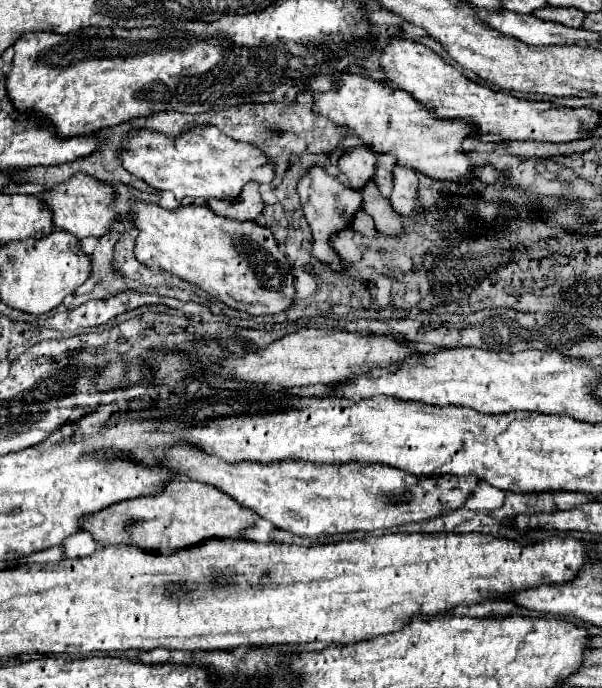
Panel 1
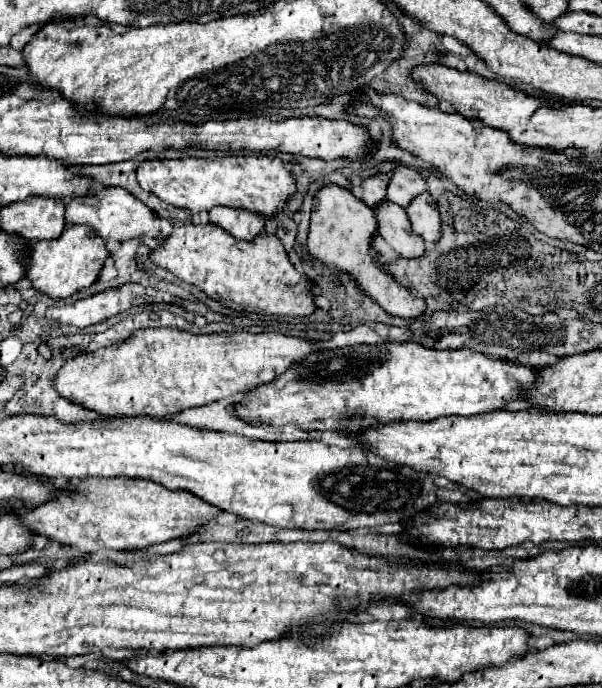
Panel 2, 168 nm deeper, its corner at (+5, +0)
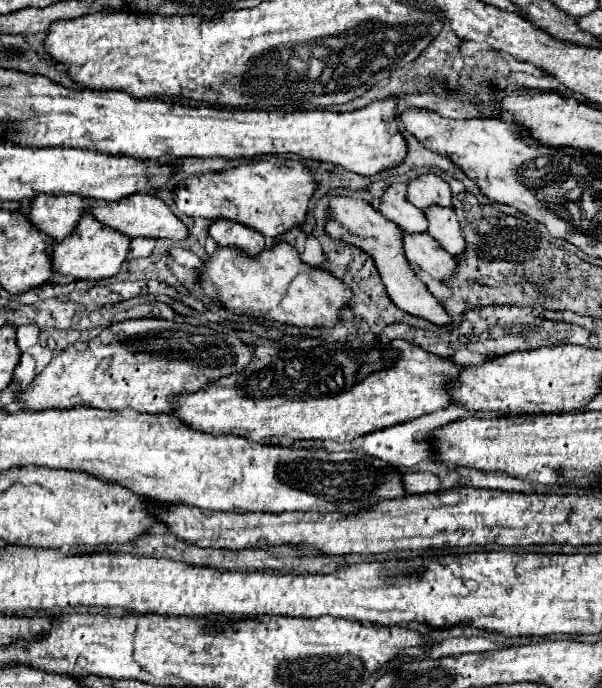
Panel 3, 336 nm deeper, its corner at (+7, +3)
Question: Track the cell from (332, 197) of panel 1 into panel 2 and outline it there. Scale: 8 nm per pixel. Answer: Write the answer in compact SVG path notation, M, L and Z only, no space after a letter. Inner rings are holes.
M326 185L316 193L316 209L310 219L310 235L306 247L312 257L322 261L326 267L348 273L350 279L388 315L394 317L418 317L424 313L424 299L412 295L406 287L398 285L380 263L370 257L370 237L376 231L374 211L354 197L348 189L338 185Z

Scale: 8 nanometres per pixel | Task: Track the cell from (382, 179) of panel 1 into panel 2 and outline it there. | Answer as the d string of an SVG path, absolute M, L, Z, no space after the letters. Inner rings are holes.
M398 165L392 171L390 183L386 187L386 199L406 207L410 203L410 199L414 199L414 195L420 195L422 191L426 191L426 183L420 177L420 173Z

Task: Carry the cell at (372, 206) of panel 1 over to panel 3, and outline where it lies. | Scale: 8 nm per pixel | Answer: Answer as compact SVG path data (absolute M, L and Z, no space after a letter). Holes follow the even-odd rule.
M404 234L406 258L418 264L434 280L450 280L458 270L456 256L448 254L430 234Z

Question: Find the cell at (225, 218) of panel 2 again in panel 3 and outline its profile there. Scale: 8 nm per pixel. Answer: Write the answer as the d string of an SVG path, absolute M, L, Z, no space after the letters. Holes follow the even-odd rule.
M216 220L210 226L210 236L218 246L234 246L248 256L258 256L264 250L264 236L260 236L260 232L252 232L252 228L230 220Z

